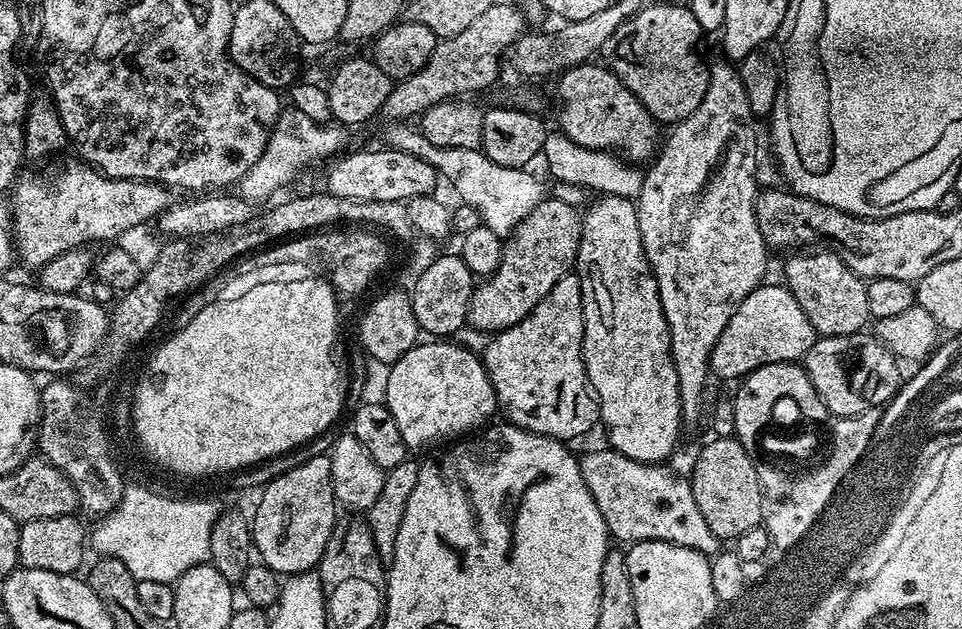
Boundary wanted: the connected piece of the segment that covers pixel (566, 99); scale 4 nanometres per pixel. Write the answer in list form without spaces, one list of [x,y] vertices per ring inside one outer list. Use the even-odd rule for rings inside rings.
[[[587,62],[574,65],[559,74],[556,80],[558,81],[556,96],[560,99],[559,131],[580,147],[586,147],[592,151],[615,150],[622,154],[625,161],[636,166],[642,165],[643,160],[645,162],[651,161],[658,152],[658,140],[656,144],[657,121],[653,120],[652,115],[646,110],[646,106],[642,106],[642,102],[638,102],[636,95],[612,73],[611,68],[607,66],[599,68],[594,63]]]

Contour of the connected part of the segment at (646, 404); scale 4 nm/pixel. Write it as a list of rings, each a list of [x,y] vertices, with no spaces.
[[[601,195],[597,204],[583,209],[580,245],[574,265],[580,277],[584,307],[584,369],[596,403],[600,405],[599,423],[608,431],[612,451],[643,464],[667,461],[678,447],[680,436],[680,383],[672,361],[672,343],[666,314],[658,294],[656,279],[642,246],[636,204],[626,197]]]

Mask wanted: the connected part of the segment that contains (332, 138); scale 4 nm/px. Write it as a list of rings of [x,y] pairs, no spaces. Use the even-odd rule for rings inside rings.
[[[293,106],[285,107],[281,111],[280,117],[272,124],[266,142],[266,150],[262,150],[262,158],[258,158],[258,162],[254,166],[250,166],[248,173],[239,180],[238,195],[247,204],[253,206],[260,206],[271,201],[273,199],[271,196],[279,188],[286,187],[307,164],[314,164],[326,156],[330,158],[339,153],[342,150],[340,148],[348,140],[348,132],[347,127],[335,122],[320,123]]]

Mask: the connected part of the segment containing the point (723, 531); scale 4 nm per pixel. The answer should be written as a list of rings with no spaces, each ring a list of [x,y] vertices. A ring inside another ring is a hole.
[[[735,438],[709,441],[700,448],[690,477],[694,502],[698,502],[698,510],[702,510],[702,518],[706,518],[706,526],[710,526],[712,533],[721,541],[732,542],[748,530],[761,527],[763,494],[756,473],[758,464],[756,460],[752,461],[753,453]]]

